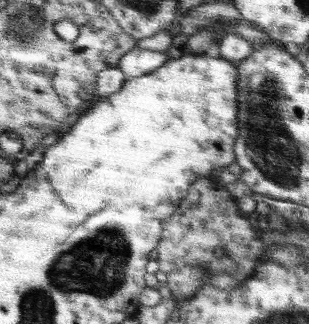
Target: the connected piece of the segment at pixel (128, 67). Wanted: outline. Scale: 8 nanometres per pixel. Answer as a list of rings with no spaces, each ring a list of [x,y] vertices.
[[[136,46],[120,58],[117,67],[124,72],[126,79],[129,79],[148,74],[168,60],[166,52],[145,50]]]

